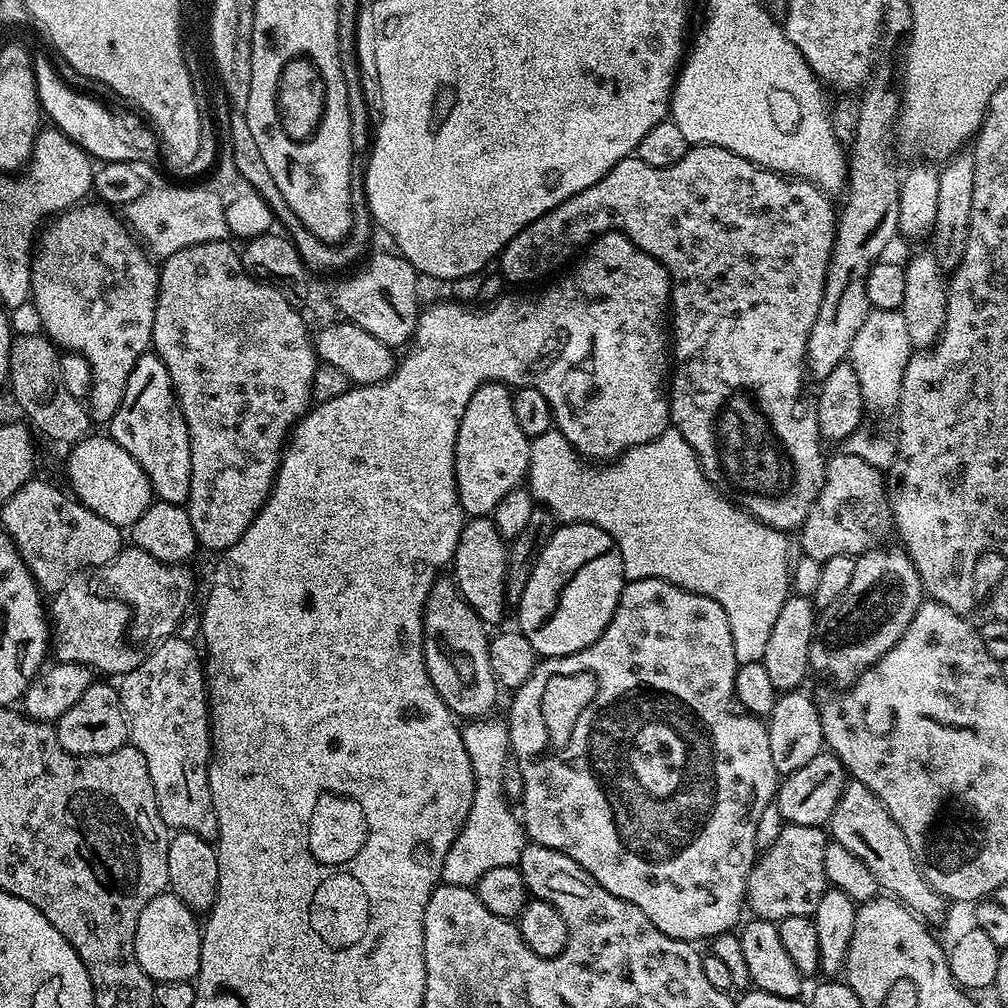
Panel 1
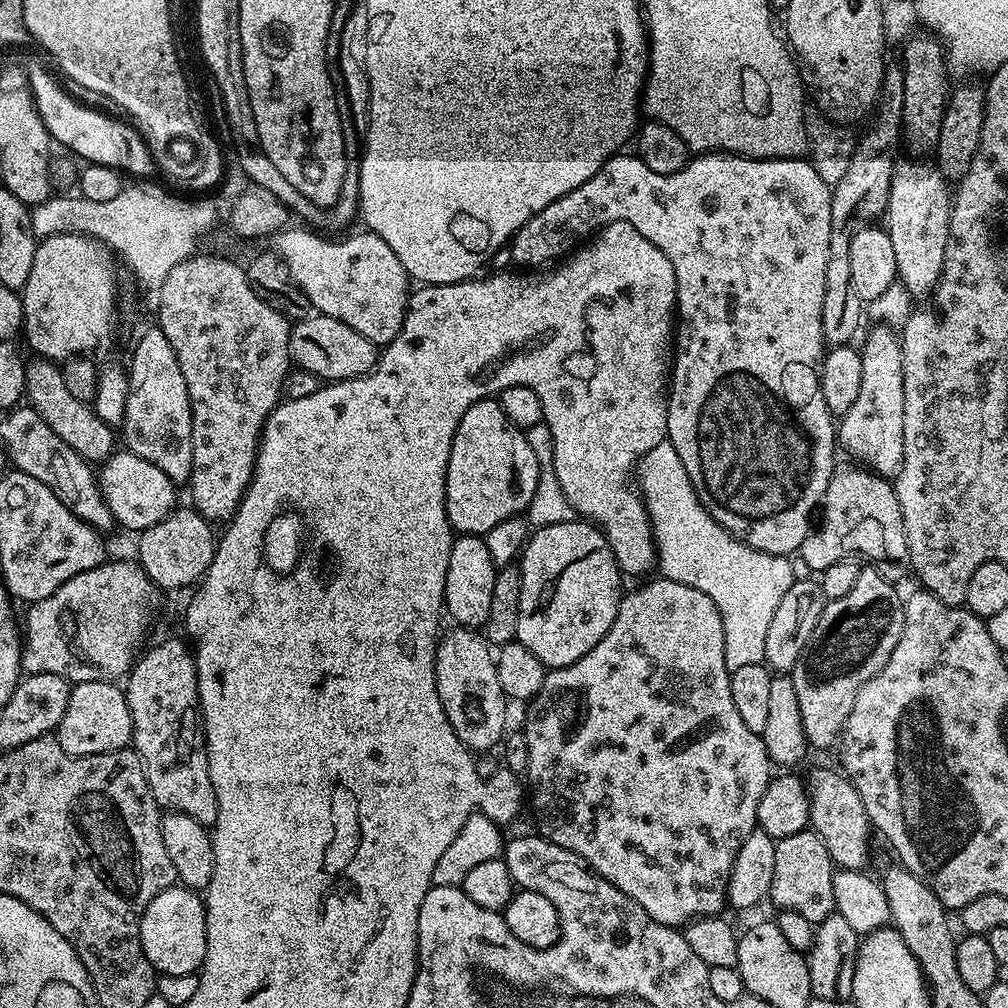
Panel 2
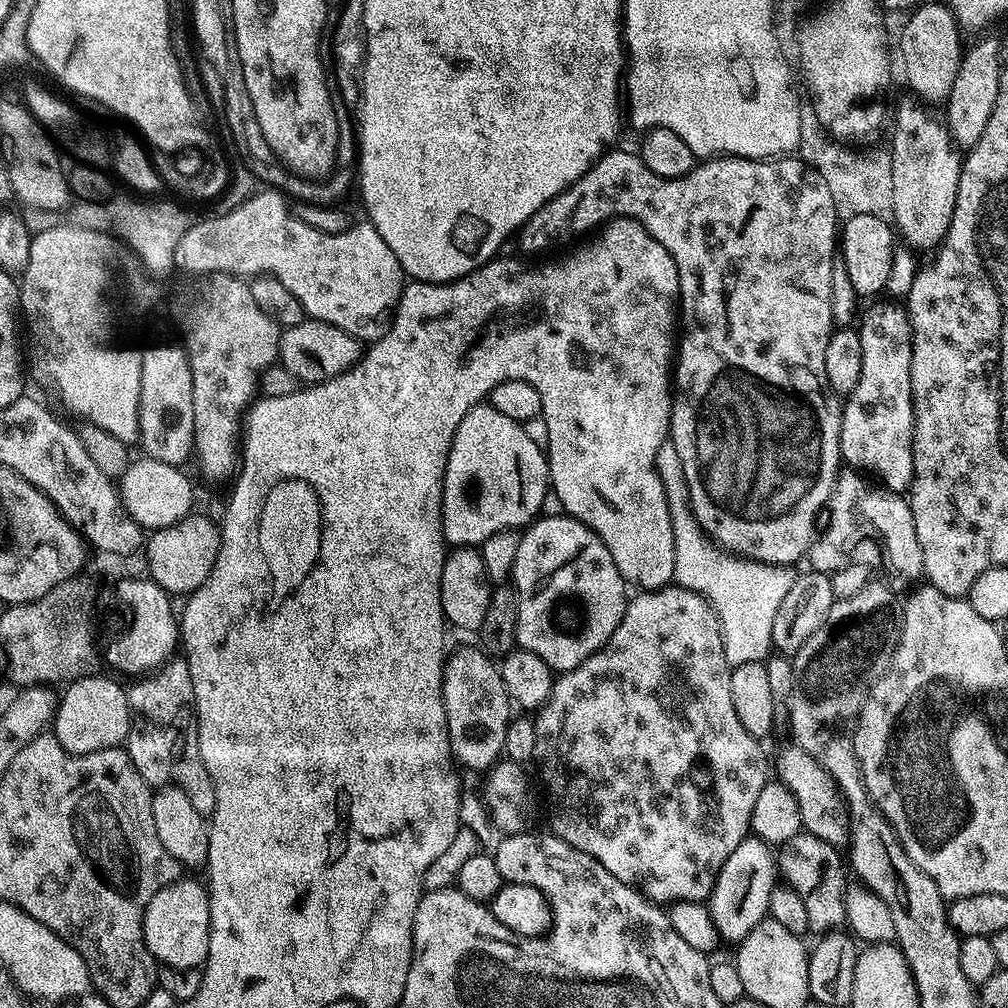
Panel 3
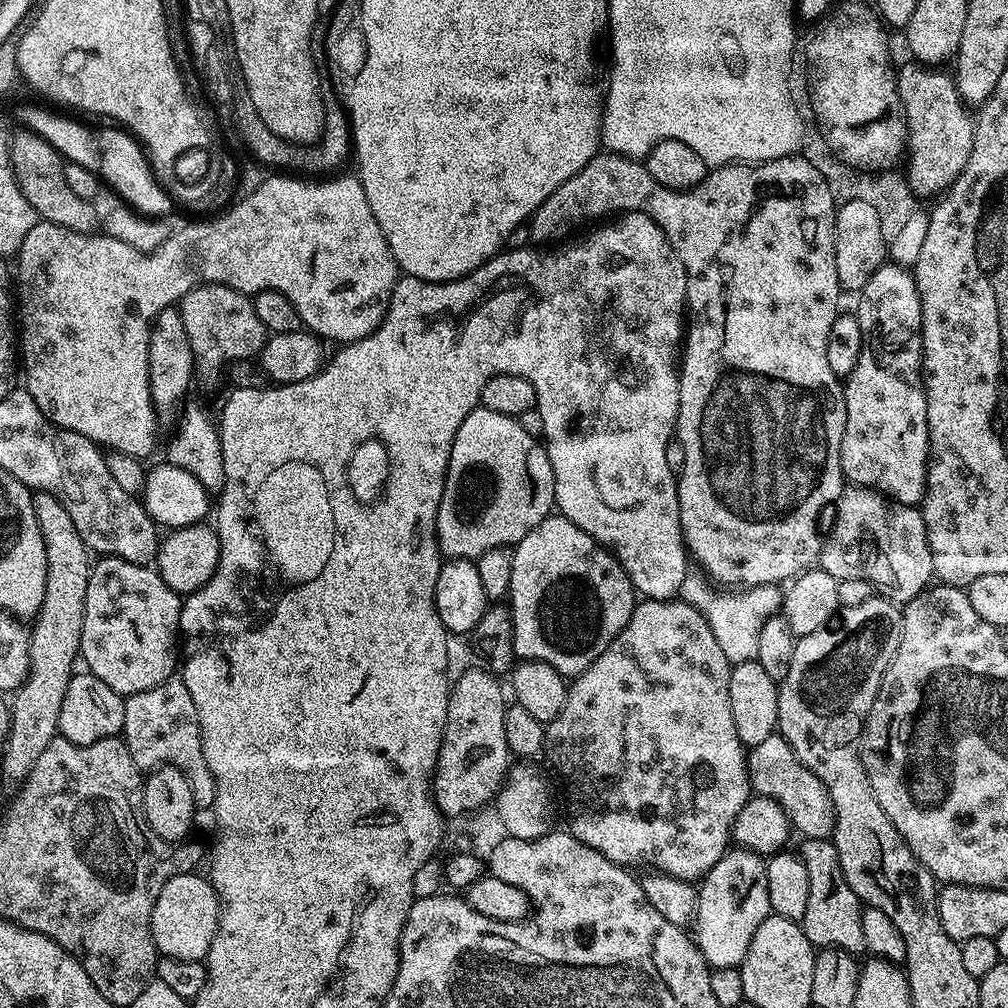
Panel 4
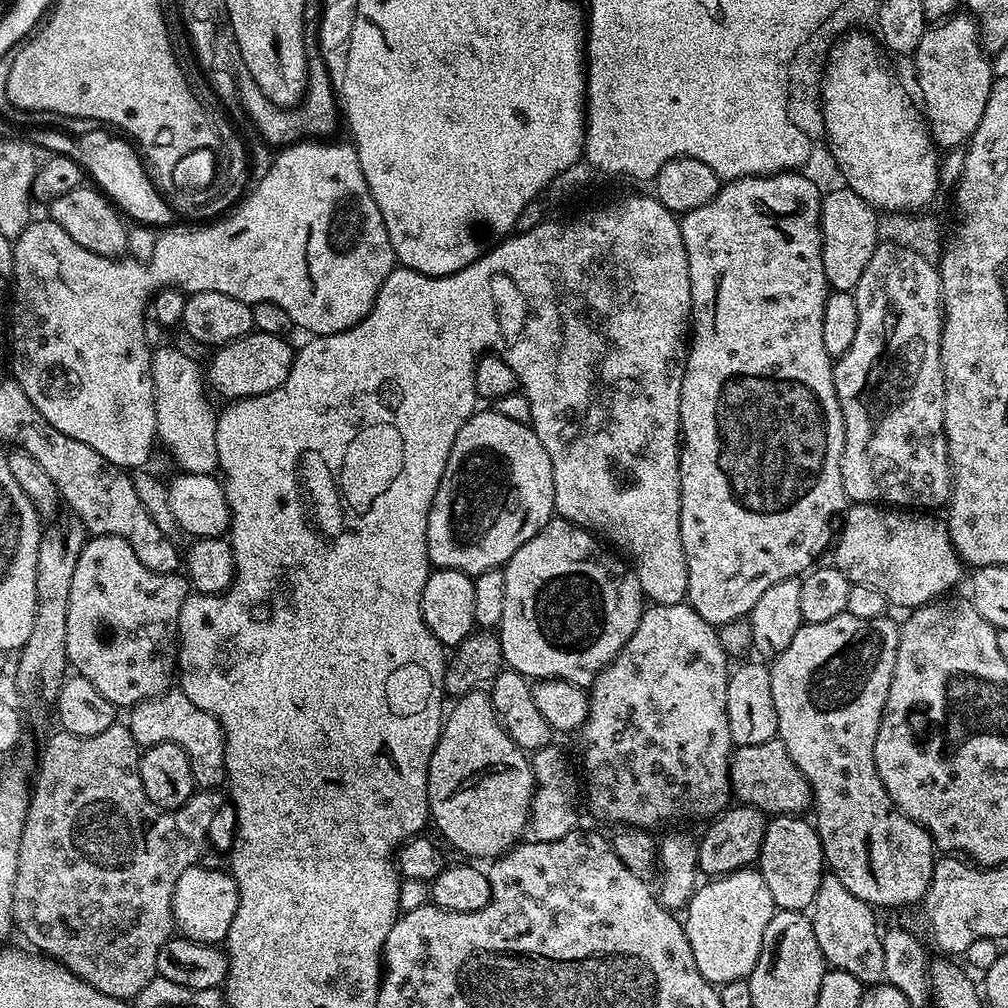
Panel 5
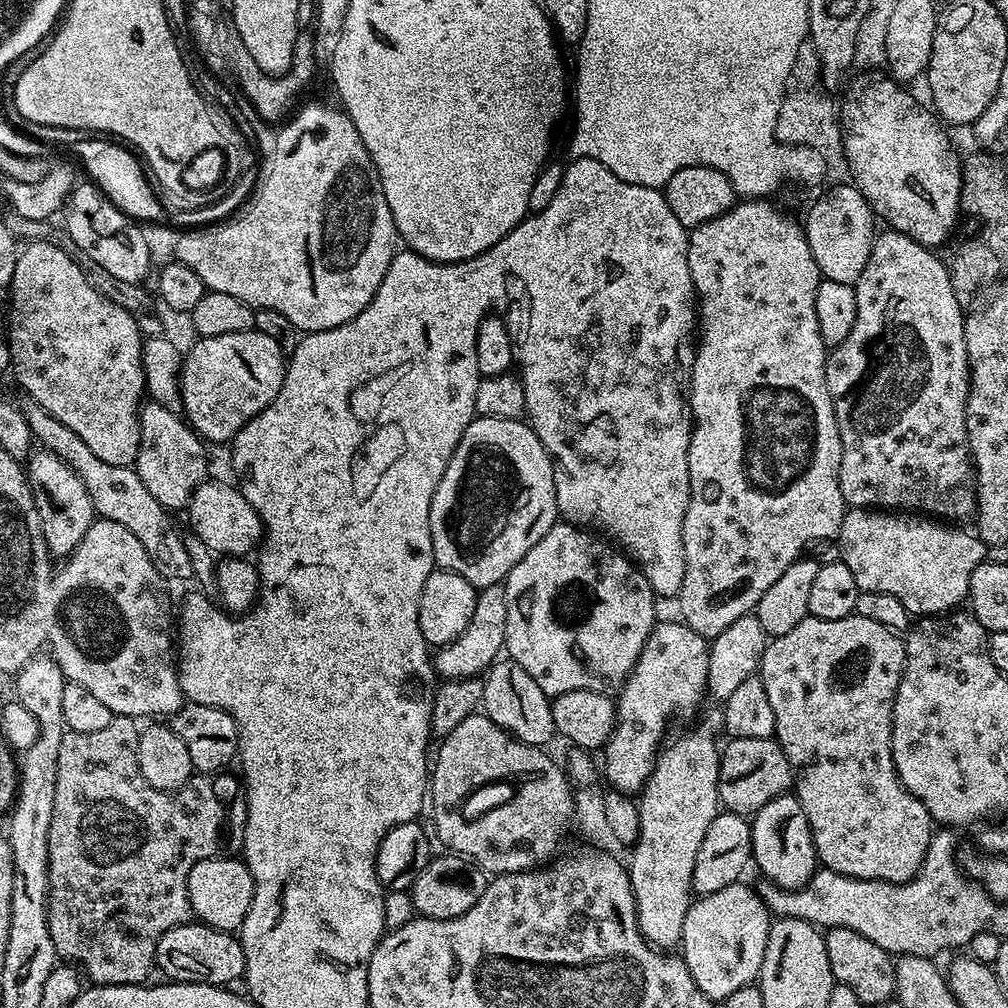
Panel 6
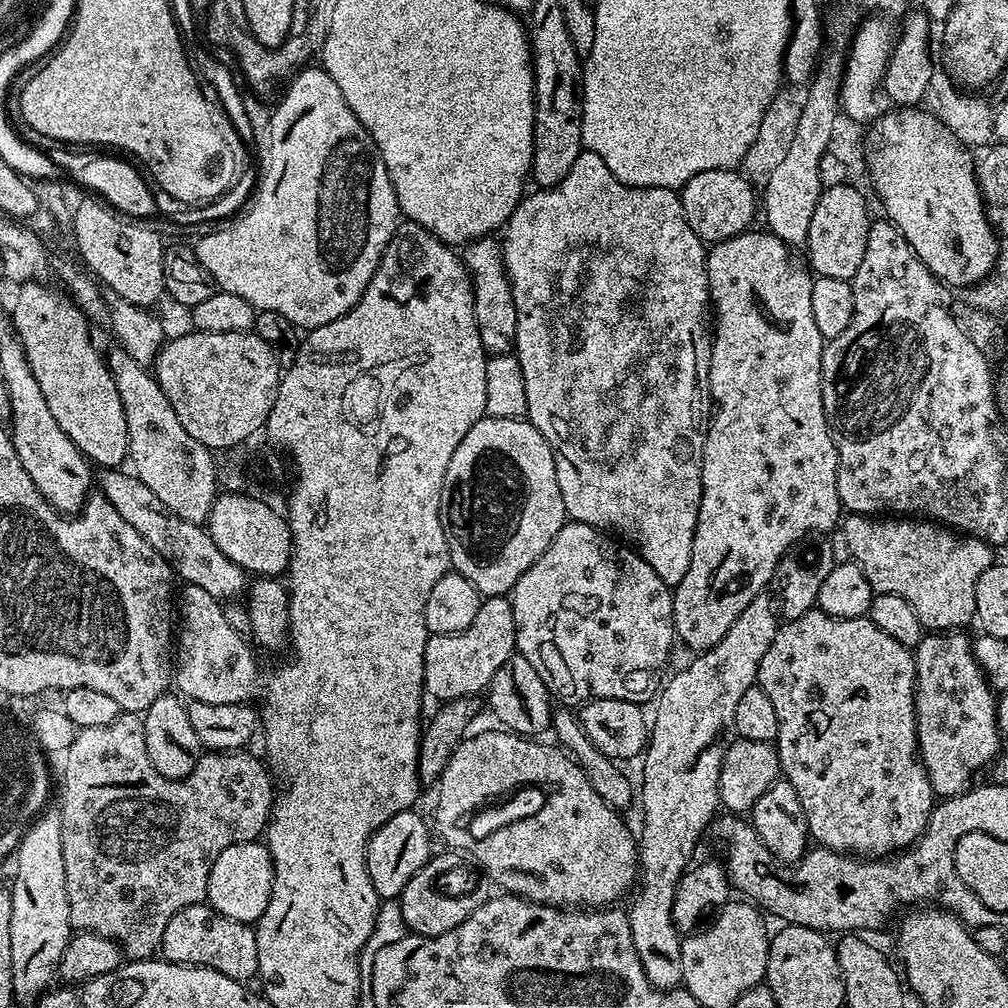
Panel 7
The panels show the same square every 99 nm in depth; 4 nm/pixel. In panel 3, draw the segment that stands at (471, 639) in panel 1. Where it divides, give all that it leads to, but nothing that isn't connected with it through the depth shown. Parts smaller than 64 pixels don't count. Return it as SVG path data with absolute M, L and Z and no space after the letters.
M479 647L464 648L447 657L444 665L444 709L452 755L457 765L488 770L501 759L510 719L508 708L508 691L500 677L500 669Z

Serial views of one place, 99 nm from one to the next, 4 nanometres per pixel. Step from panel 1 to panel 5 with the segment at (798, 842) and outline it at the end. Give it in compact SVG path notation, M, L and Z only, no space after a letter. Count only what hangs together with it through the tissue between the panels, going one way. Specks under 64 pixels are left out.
M825 874L818 886L816 901L810 909L810 919L814 926L814 938L818 938L818 950L822 950L825 965L846 970L846 974L854 974L858 982L865 986L879 984L884 980L882 966L882 935L876 929L876 916L873 905L862 902L838 878Z

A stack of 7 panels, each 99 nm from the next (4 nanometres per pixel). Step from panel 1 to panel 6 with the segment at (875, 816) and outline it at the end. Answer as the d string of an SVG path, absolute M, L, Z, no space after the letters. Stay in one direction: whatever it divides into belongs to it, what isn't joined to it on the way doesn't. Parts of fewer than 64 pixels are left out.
M738 738L729 739L727 743L720 754L718 782L720 803L727 811L745 818L751 817L759 808L766 806L766 802L785 795L793 787L792 767L782 746L774 738Z

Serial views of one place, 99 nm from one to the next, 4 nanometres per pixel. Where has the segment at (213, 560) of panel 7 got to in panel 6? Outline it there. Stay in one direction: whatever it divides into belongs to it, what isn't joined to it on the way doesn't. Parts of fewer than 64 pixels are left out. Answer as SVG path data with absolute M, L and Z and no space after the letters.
M28 402L23 405L22 409L26 416L26 422L30 424L33 441L41 449L58 454L72 467L74 474L78 474L78 478L82 478L82 486L86 486L86 490L90 494L93 513L101 520L118 522L118 526L126 526L126 530L130 530L130 534L134 534L134 538L138 538L138 542L142 542L142 546L146 546L146 554L150 554L154 566L162 573L165 580L175 582L175 580L189 579L190 567L184 536L176 529L175 522L168 517L171 516L169 509L162 507L154 498L154 494L150 494L150 490L146 490L142 478L138 478L135 467L123 468L122 466L110 466L110 462L102 462L102 458L98 458L98 454L94 454L90 450L90 446L86 446L86 442L82 442L82 438L78 438L78 434L74 434L74 430L70 430L70 426L62 426L62 422L58 422L58 418L54 418L49 412L42 410L42 406Z

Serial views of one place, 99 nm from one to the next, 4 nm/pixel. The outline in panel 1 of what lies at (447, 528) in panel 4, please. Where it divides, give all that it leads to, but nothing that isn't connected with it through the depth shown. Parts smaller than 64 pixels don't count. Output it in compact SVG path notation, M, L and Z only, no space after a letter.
M489 382L470 394L470 402L462 410L456 439L456 495L469 517L487 517L506 494L525 483L528 475L530 437L518 426L512 397L507 383Z

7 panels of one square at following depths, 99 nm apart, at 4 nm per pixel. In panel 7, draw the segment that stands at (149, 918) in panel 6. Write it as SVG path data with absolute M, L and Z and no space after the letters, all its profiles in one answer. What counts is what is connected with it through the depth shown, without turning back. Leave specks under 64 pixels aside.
M121 711L120 716L114 718L114 722L106 722L106 726L82 728L73 735L68 751L62 756L64 769L60 772L60 801L58 801L62 822L62 862L66 866L66 894L70 902L73 929L110 938L120 945L123 955L129 961L146 960L157 955L162 934L166 930L166 922L170 922L170 918L174 918L178 910L207 901L208 878L218 854L222 854L226 846L250 844L259 841L265 835L274 803L274 788L272 792L274 780L263 759L255 760L246 753L244 750L208 752L197 759L190 775L181 780L171 780L152 768L150 758L146 754L144 722L135 712Z

